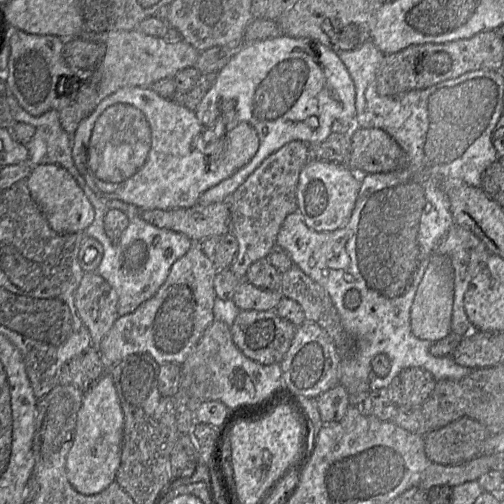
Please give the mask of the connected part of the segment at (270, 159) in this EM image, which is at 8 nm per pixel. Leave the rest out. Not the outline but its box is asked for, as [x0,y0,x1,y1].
[227,141,312,279]

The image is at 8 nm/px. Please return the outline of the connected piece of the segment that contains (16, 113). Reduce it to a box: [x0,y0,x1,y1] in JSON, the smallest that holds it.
[7,91,90,187]

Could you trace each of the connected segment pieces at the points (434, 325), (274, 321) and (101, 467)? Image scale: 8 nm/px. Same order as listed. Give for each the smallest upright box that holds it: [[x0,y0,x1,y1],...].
[[410,253,454,342],[230,310,297,365],[66,370,124,496]]

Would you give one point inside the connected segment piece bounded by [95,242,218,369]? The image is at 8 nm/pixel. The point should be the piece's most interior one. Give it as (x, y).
(168, 326)

